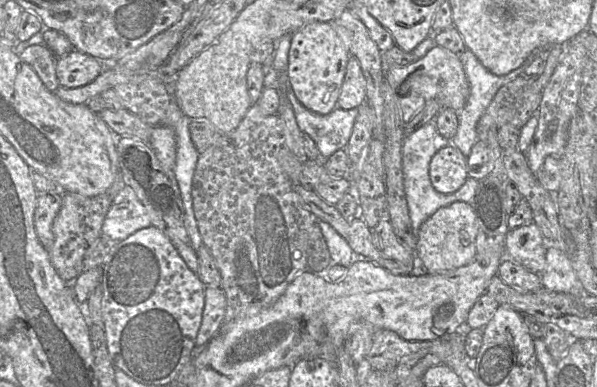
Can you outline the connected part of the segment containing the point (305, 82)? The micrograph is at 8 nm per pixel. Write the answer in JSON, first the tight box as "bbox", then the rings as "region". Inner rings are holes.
{"bbox":[287,22,351,115],"region":[[[313,22],[291,35],[287,76],[289,87],[298,101],[309,111],[328,115],[337,106],[351,55],[332,23]]]}

